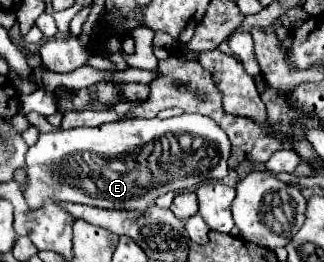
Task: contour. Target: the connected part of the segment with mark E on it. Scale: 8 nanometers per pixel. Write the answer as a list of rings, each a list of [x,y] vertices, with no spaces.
[[[180,115],[170,119],[120,119],[98,127],[82,127],[54,133],[40,133],[38,141],[26,151],[28,185],[24,189],[26,203],[36,209],[50,201],[72,201],[102,209],[146,211],[154,201],[168,193],[182,193],[210,179],[224,179],[228,173],[230,139],[228,135],[204,115]]]

